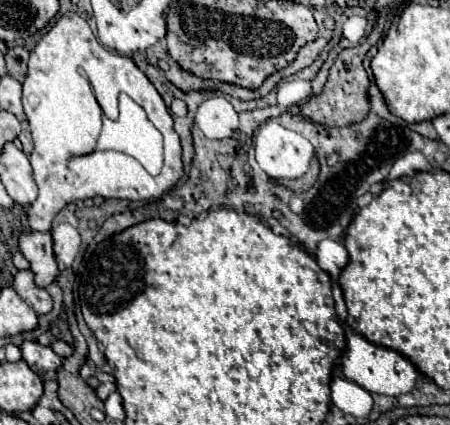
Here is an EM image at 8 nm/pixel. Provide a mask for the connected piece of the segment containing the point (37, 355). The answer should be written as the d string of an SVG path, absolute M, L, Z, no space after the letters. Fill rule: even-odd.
M24 341L20 349L22 349L22 359L38 375L44 375L48 371L58 371L62 367L62 359L50 347L44 347L36 341Z

